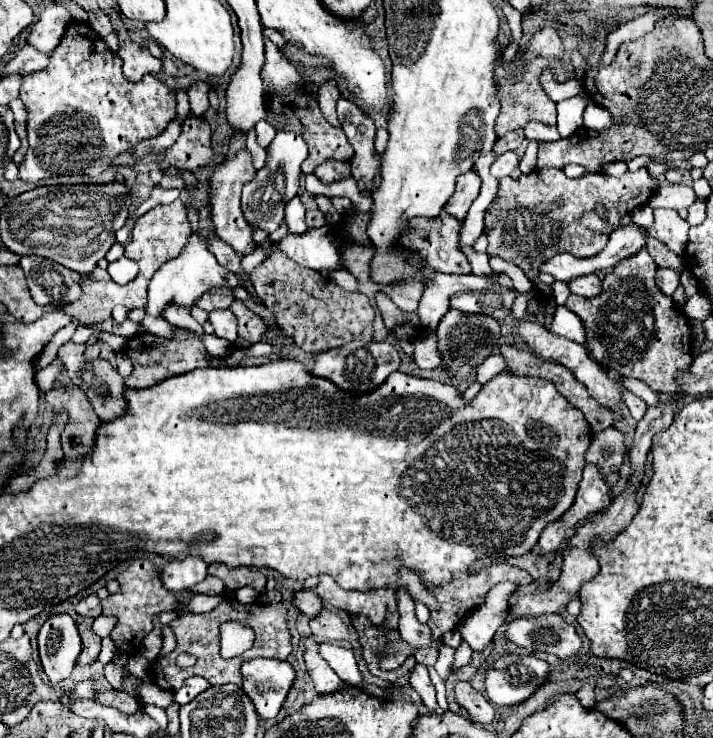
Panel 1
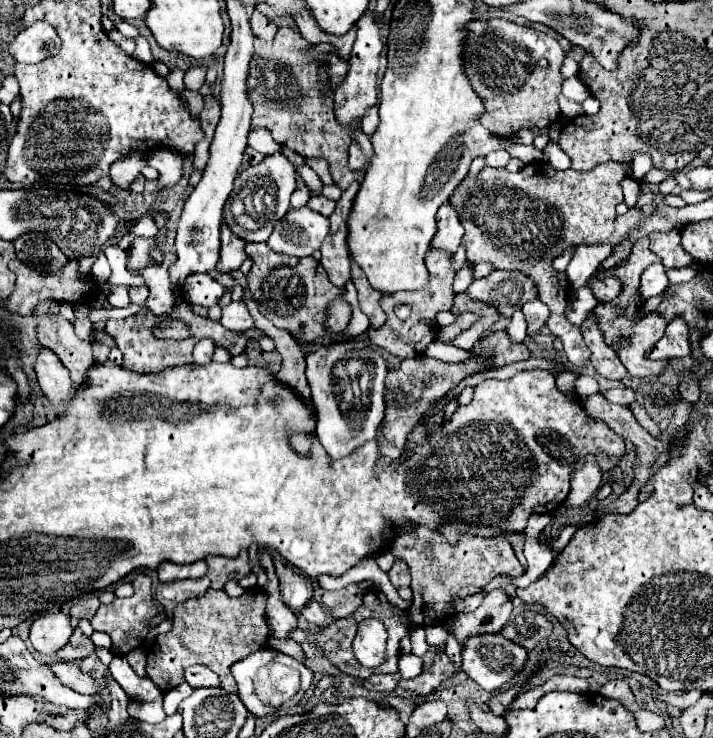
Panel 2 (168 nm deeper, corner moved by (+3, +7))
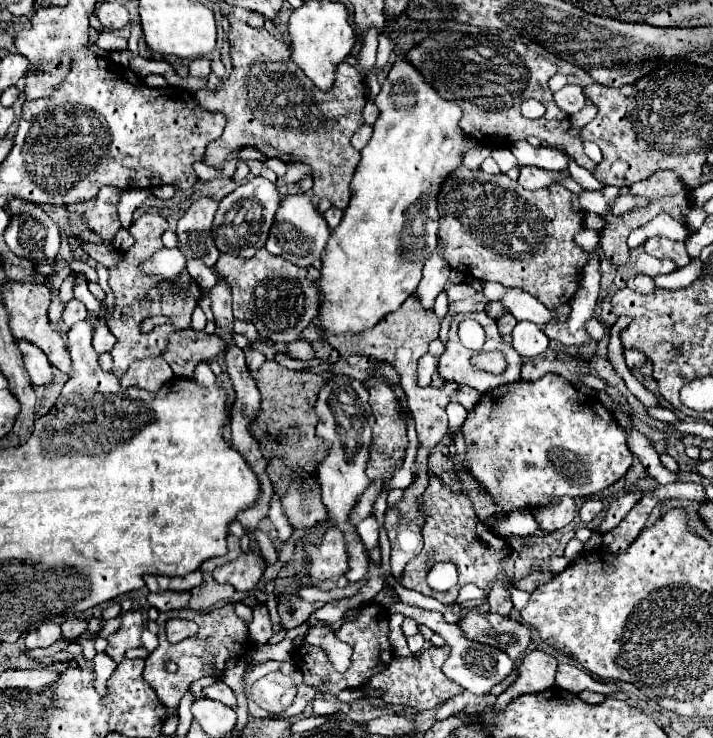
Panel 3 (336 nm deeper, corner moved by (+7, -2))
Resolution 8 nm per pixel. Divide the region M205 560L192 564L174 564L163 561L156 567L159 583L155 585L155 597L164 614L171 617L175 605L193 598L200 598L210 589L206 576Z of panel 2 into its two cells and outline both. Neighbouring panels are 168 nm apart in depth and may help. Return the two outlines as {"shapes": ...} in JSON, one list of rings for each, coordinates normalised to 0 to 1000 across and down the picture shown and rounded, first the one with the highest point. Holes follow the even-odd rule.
{"shapes":[[[[278,759],[269,764],[244,764],[229,760],[219,768],[223,787],[244,789],[258,785],[276,785],[289,779],[292,767],[288,759]]],[[[290,780],[276,785],[258,785],[244,789],[226,789],[217,793],[217,809],[223,821],[229,821],[230,832],[240,836],[245,820],[271,810],[281,810],[295,798]]]]}

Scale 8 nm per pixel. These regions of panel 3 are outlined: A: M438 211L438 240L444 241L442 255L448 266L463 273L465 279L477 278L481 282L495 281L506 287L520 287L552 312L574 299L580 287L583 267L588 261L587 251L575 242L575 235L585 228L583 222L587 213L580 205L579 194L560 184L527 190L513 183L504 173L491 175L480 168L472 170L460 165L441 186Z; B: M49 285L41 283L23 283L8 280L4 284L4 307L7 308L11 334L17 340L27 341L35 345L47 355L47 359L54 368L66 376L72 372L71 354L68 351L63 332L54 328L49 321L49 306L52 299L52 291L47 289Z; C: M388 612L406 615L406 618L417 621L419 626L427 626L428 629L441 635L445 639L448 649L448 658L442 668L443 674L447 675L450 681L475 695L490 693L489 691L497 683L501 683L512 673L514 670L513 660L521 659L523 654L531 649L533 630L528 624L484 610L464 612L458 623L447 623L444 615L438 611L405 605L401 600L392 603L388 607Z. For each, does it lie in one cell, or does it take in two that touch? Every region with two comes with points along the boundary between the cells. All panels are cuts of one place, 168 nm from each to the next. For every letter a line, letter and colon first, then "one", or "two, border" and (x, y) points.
A: one
B: one
C: two, border (458, 623), (457, 626), (468, 638), (499, 648), (512, 660)

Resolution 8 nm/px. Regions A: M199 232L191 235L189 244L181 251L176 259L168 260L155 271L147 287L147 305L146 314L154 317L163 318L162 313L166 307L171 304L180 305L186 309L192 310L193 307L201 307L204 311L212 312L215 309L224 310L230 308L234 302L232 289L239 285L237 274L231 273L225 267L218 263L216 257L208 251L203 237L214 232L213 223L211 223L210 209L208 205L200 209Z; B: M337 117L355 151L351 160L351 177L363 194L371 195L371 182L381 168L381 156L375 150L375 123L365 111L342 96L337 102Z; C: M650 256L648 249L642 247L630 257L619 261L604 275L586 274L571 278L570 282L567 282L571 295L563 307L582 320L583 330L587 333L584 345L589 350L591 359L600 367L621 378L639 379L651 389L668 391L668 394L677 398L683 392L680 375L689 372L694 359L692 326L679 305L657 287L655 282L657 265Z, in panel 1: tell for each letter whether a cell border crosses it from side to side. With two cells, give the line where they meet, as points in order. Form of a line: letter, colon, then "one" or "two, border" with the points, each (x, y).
A: two, border (231, 290), (226, 286), (210, 288), (196, 302), (197, 306)
B: one
C: two, border (602, 275), (601, 290), (597, 294), (588, 297), (571, 293)

